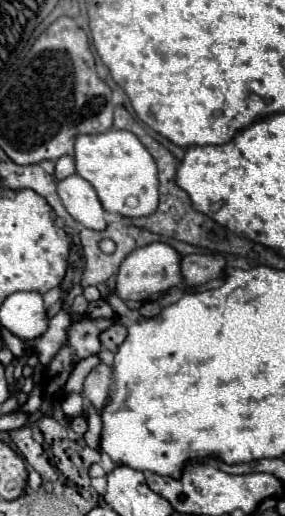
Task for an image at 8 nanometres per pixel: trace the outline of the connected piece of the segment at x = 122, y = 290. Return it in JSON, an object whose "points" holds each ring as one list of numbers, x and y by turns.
{"points":[[151,243,141,249,135,249,121,263,121,269,115,279,115,295,127,303,141,303,157,293,177,287,181,283,179,263,181,263,181,255,167,243]]}

